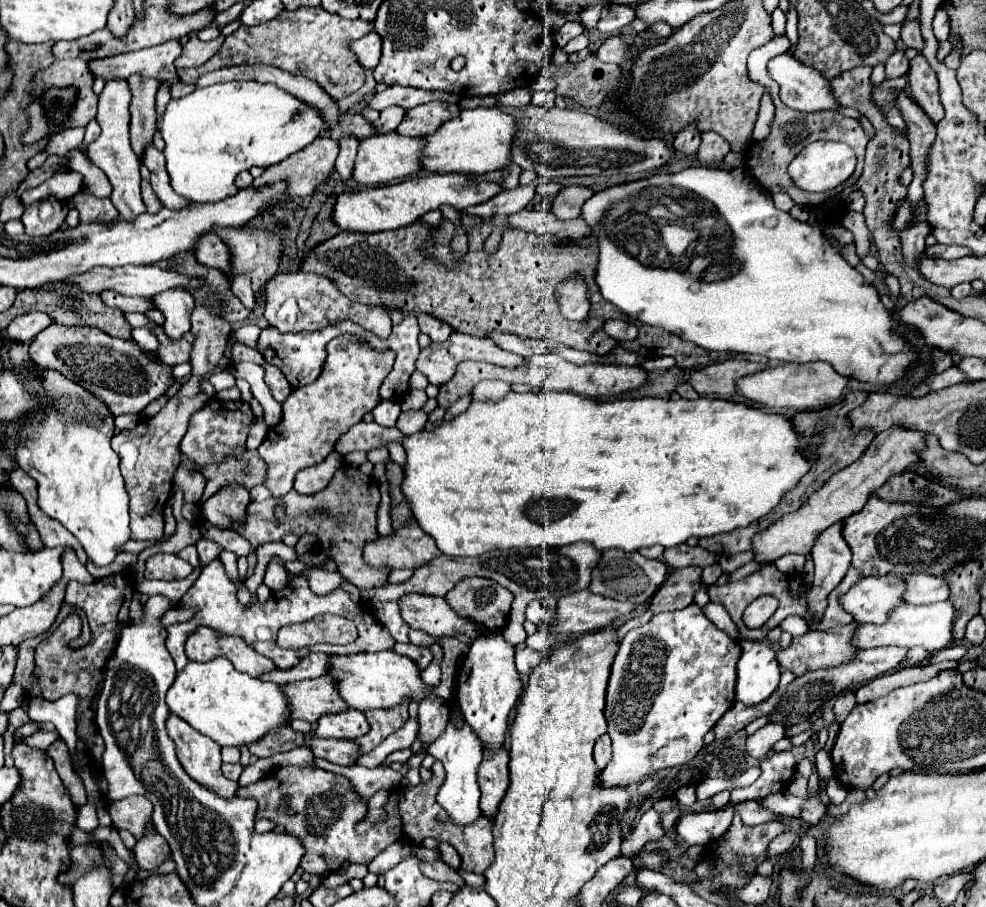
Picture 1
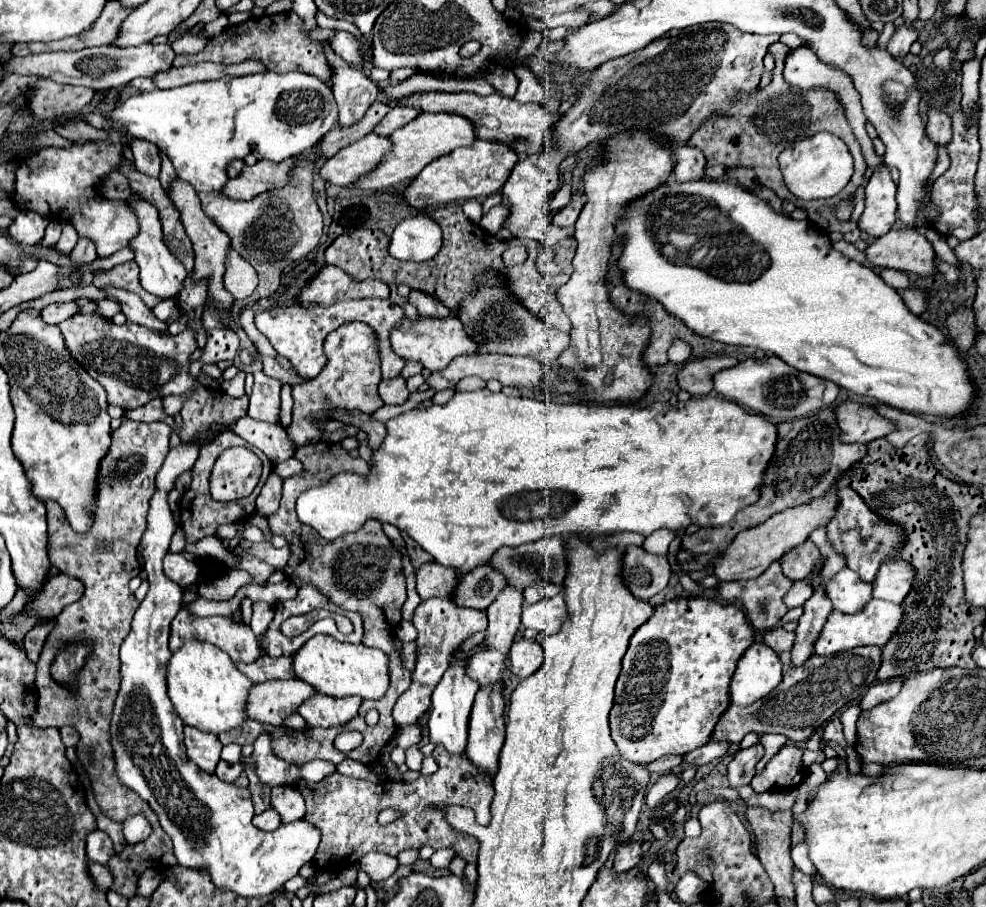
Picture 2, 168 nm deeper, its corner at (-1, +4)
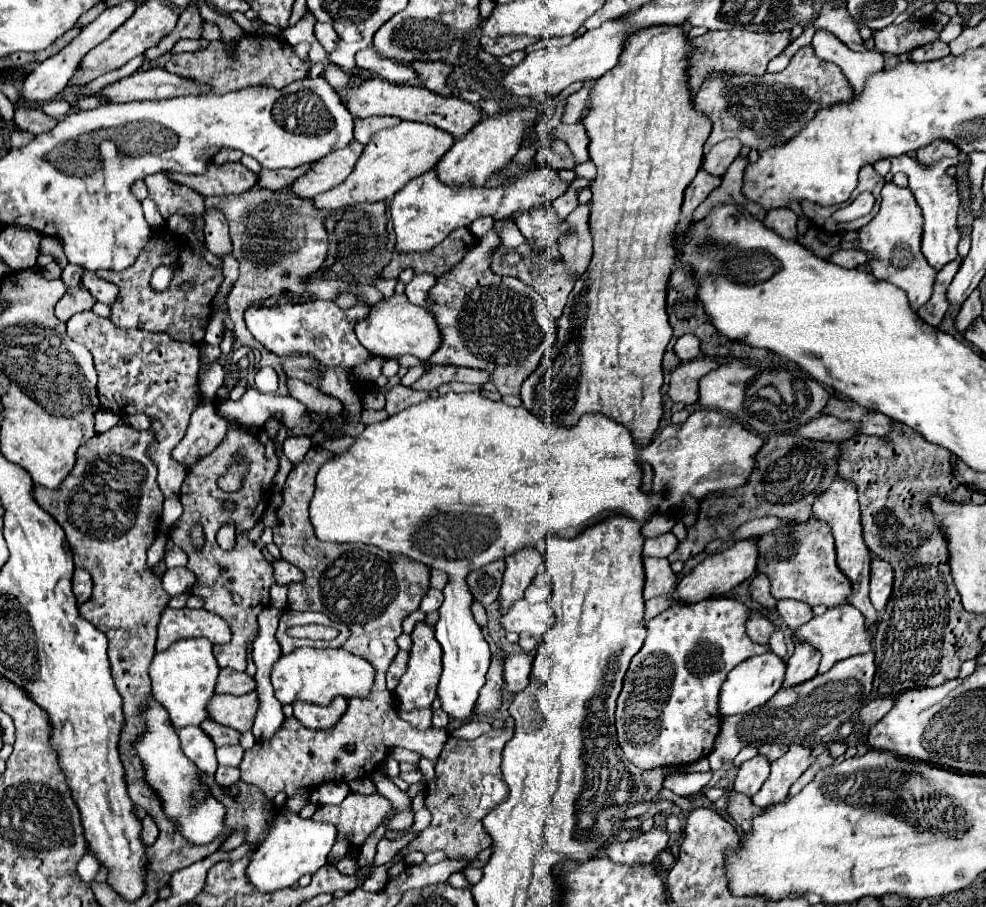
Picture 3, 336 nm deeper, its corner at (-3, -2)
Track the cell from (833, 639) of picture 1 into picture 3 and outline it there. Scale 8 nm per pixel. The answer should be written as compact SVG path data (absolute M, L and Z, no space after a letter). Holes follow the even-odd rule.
M750 612L746 620L746 634L752 638L752 642L768 644L770 634L774 632L774 624L760 612Z

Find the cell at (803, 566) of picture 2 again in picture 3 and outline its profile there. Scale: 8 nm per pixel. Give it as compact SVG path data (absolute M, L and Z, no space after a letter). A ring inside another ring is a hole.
M812 516L812 520L786 520L784 528L758 536L756 570L770 578L770 594L776 600L800 600L808 606L842 604L852 592L850 580L836 566L836 550L830 528Z

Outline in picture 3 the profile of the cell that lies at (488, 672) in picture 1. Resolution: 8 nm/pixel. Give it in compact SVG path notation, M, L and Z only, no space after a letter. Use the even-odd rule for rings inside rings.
M522 548L522 552L514 552L514 556L506 558L504 584L500 590L500 608L508 608L524 596L524 590L530 586L536 568L542 562L544 556L538 552L538 548Z

